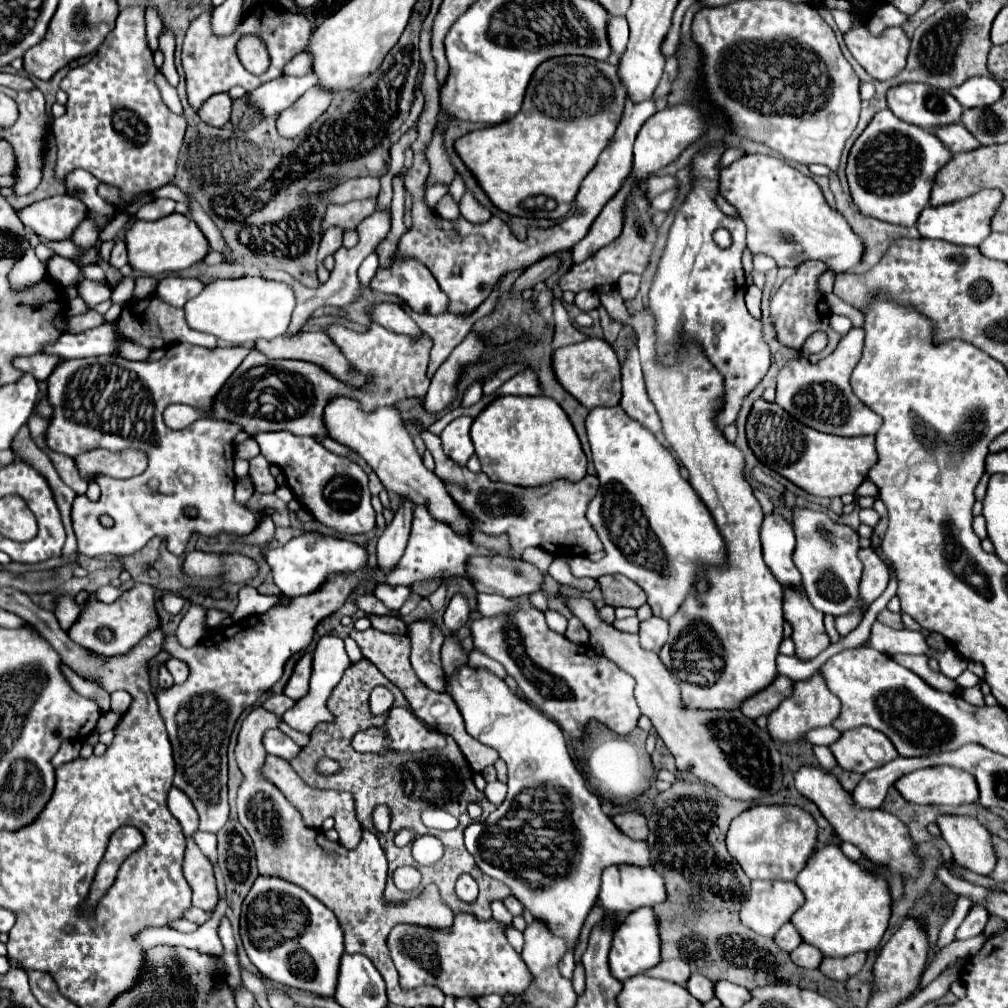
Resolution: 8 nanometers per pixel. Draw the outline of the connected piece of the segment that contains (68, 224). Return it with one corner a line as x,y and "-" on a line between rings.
68,194
40,200
18,212
22,224
44,240
70,238
86,214
84,202

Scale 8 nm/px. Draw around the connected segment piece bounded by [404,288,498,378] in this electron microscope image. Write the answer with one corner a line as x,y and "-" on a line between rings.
494,288
492,296
484,304
480,304
480,308
470,318
458,318
458,314
448,314
448,312
446,314
430,314
430,312
420,314
420,312
414,312
408,304
404,304
404,310
418,324
418,328
424,330
428,336
430,334
434,336
432,338
434,348
432,348
430,364
428,364
430,378
434,376
438,366
446,360
446,356
450,356
450,352
464,340
464,336
470,332
476,318
482,318
494,310
496,298
498,298
498,288

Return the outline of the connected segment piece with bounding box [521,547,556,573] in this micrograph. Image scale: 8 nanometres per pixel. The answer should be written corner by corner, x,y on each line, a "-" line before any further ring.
528,547
522,553
522,559
535,564
542,572
547,573
549,565
556,556
553,556
541,548

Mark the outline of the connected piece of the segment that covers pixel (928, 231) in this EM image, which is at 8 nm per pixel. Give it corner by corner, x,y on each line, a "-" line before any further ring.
980,190
978,194
958,200
958,202
950,202
942,206
928,206
926,210
922,210
922,216
918,218
916,228
922,238
938,238
938,240
946,240
958,246
978,246
992,232
990,222
1000,202
1002,202
1002,194
998,190

